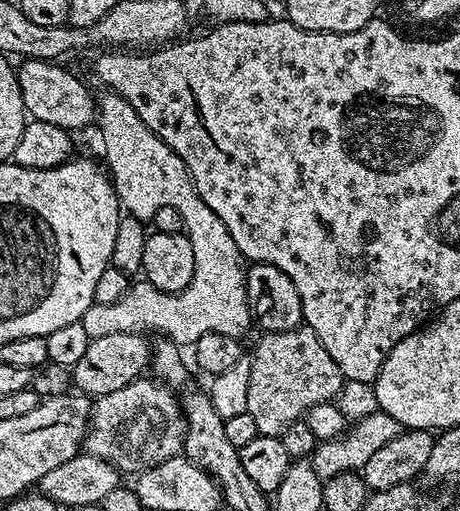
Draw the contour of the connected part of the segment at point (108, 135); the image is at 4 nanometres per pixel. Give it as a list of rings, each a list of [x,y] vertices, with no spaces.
[[[112,90],[98,95],[96,127],[101,127],[101,148],[105,151],[104,167],[122,209],[137,220],[152,221],[155,210],[175,206],[181,215],[181,227],[195,250],[195,274],[191,282],[178,292],[164,292],[151,286],[144,278],[134,279],[123,298],[106,305],[93,303],[83,310],[80,323],[90,340],[104,338],[107,334],[146,333],[149,329],[178,346],[191,346],[203,334],[227,334],[238,338],[251,328],[247,286],[246,261],[235,246],[235,238],[227,234],[227,226],[219,222],[219,214],[203,202],[193,185],[187,166],[167,142],[163,142],[135,114],[135,106]]]

